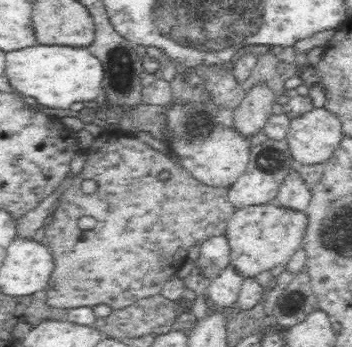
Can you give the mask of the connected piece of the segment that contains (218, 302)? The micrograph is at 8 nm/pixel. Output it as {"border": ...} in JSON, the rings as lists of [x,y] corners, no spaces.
{"border":[[[229,263],[224,270],[213,278],[209,278],[210,284],[207,287],[206,298],[212,299],[215,307],[218,308],[234,305],[244,278]]]}

